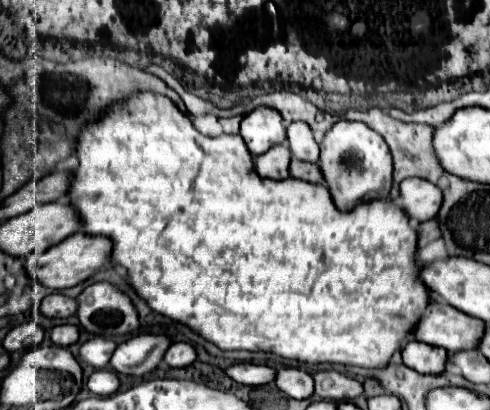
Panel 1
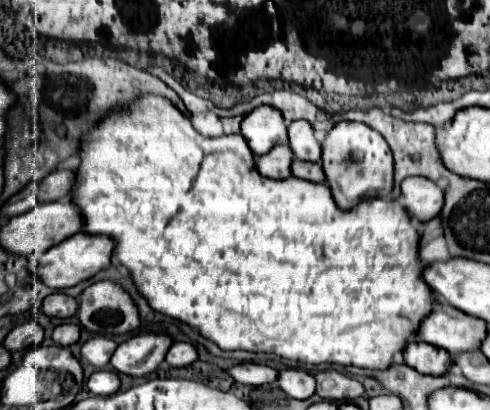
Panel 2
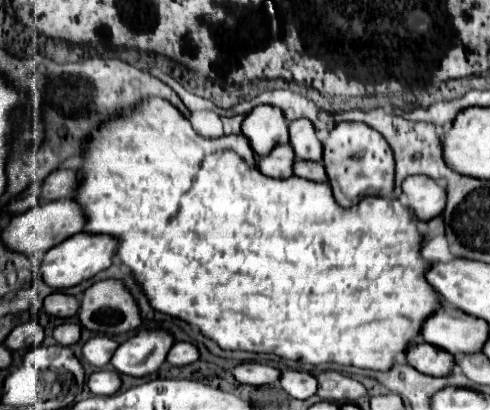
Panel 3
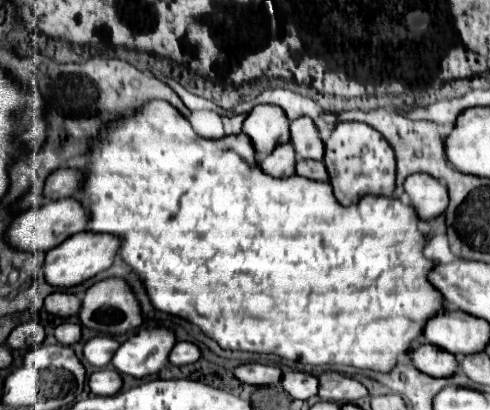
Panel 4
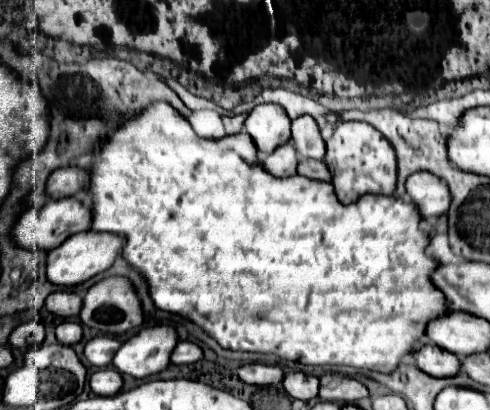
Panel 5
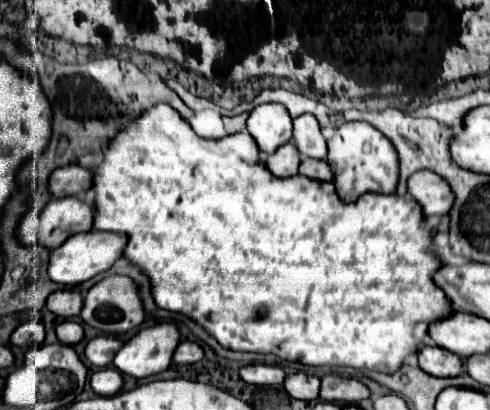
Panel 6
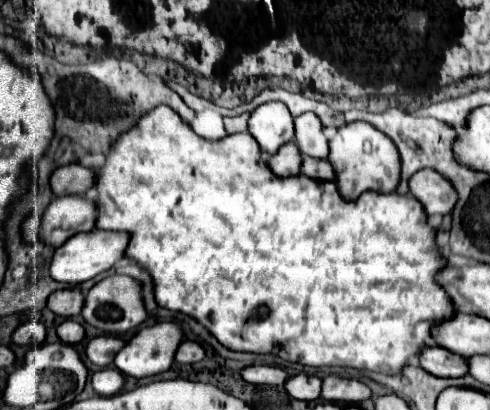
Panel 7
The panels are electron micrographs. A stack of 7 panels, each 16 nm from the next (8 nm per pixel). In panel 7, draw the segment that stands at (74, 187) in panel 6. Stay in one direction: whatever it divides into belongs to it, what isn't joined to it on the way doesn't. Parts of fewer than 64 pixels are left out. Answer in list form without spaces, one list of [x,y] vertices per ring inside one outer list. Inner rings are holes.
[[[68,164],[52,172],[50,190],[56,198],[62,196],[86,196],[94,188],[94,170],[80,164]]]

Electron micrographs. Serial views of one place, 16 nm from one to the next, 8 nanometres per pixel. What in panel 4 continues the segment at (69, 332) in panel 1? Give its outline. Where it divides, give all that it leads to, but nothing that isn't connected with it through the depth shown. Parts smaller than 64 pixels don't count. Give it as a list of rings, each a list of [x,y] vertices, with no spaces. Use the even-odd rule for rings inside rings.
[[[64,322],[64,324],[56,326],[56,330],[54,330],[56,342],[60,342],[60,344],[64,344],[64,346],[76,344],[76,342],[80,340],[80,334],[82,334],[80,324],[70,324],[70,322]]]

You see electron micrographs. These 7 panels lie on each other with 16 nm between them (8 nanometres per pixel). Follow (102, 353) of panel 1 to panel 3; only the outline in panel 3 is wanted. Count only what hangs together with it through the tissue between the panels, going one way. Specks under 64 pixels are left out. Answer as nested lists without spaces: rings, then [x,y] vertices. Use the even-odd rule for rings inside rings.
[[[94,336],[90,338],[84,346],[82,346],[82,356],[92,364],[92,366],[98,366],[98,368],[104,368],[108,366],[114,350],[118,348],[118,342],[114,342],[112,338],[106,338],[106,336]]]

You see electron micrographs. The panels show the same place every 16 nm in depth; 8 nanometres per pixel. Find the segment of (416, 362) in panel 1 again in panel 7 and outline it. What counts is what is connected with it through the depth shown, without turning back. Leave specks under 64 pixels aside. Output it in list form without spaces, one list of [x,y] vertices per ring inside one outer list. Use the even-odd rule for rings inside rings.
[[[426,346],[418,354],[418,360],[420,360],[420,368],[430,372],[432,376],[458,378],[458,376],[466,374],[464,358],[448,352],[446,348],[440,348],[440,346]]]

